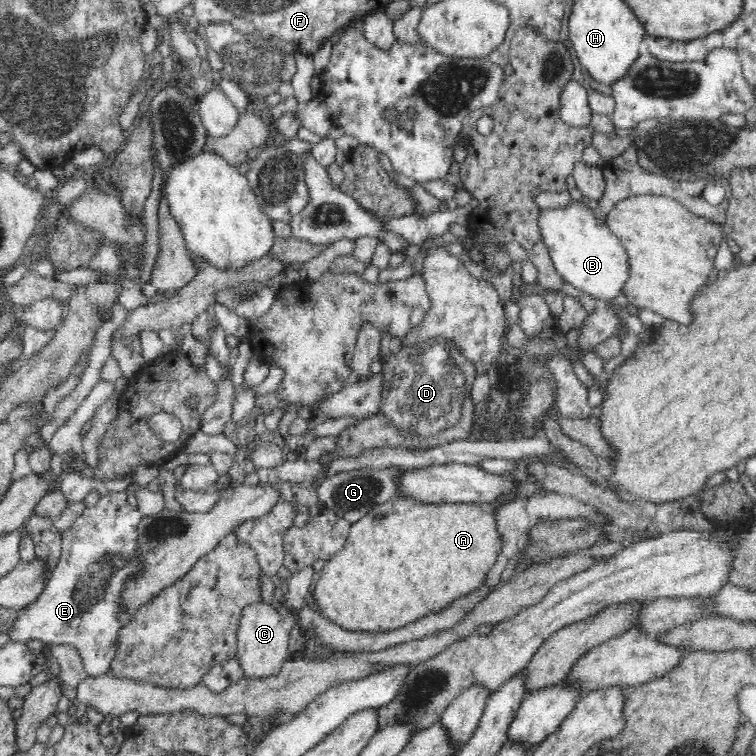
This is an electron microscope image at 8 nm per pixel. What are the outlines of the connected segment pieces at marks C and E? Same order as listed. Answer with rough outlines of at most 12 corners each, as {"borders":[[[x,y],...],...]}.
{"borders":[[[264,599],[243,607],[244,677],[275,675],[292,657],[291,624]],[[127,492],[61,533],[10,640],[69,644],[90,677],[118,650],[119,592],[139,566]]]}

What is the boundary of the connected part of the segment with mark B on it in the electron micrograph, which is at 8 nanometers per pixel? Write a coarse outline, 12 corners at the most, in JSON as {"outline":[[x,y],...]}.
{"outline":[[582,202],[540,210],[563,282],[603,303],[629,273],[627,252]]}

